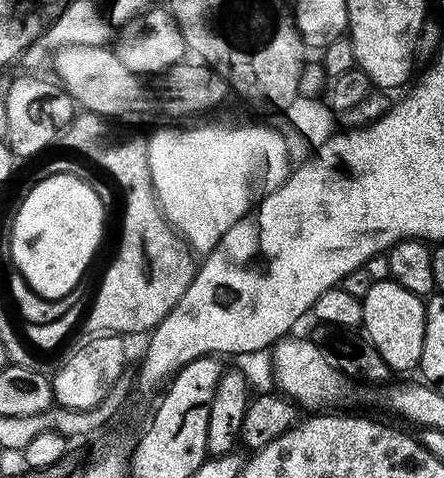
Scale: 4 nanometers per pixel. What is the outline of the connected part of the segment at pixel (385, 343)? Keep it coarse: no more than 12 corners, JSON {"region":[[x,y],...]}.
{"region":[[396,281],[364,302],[364,333],[393,376],[421,365],[425,302]]}

